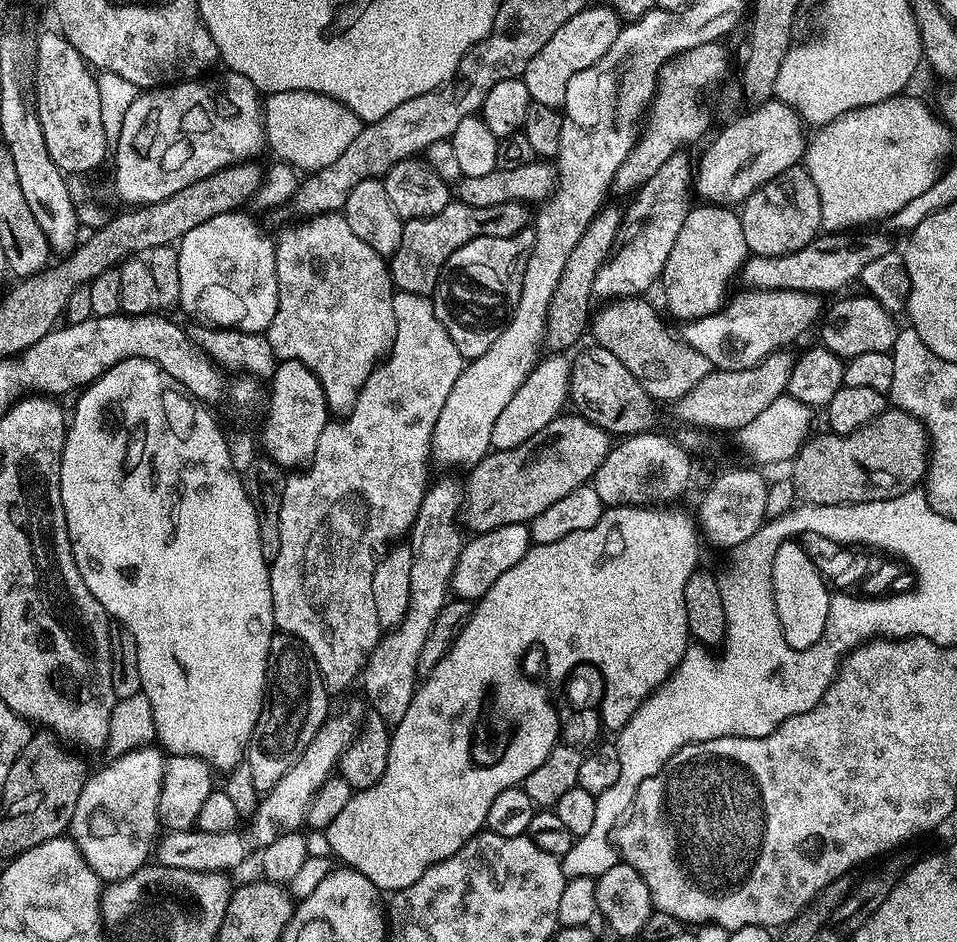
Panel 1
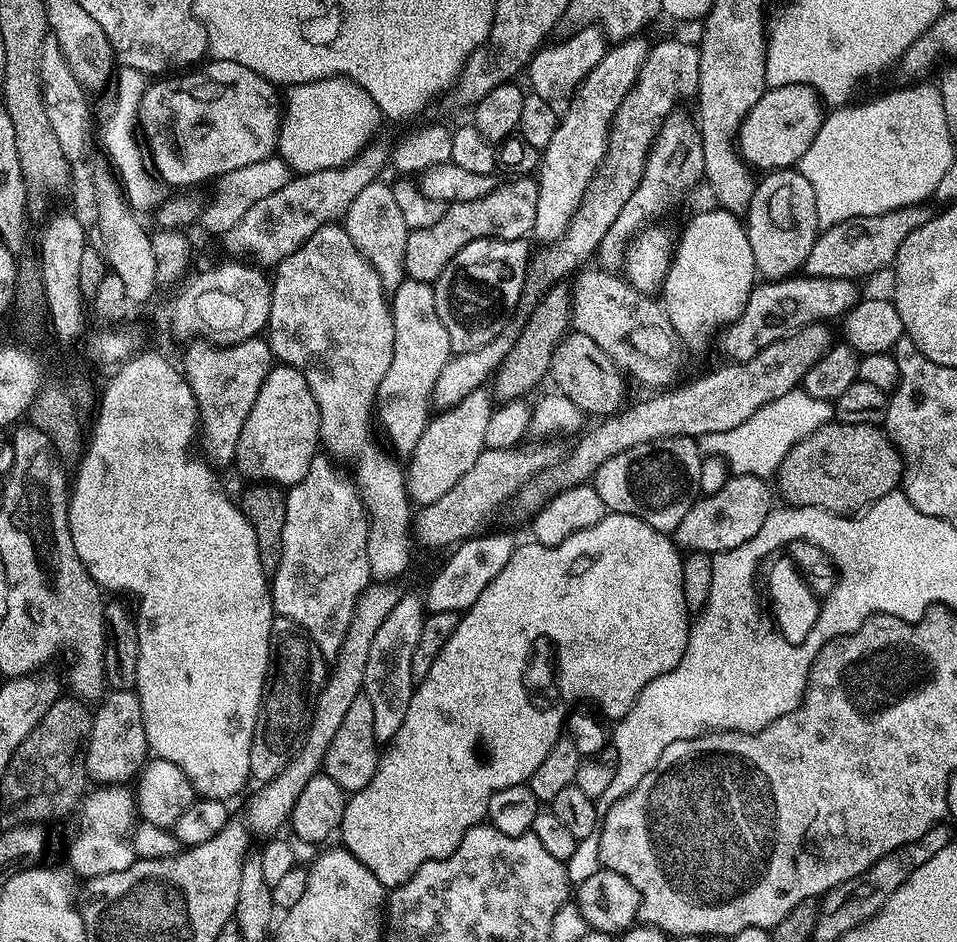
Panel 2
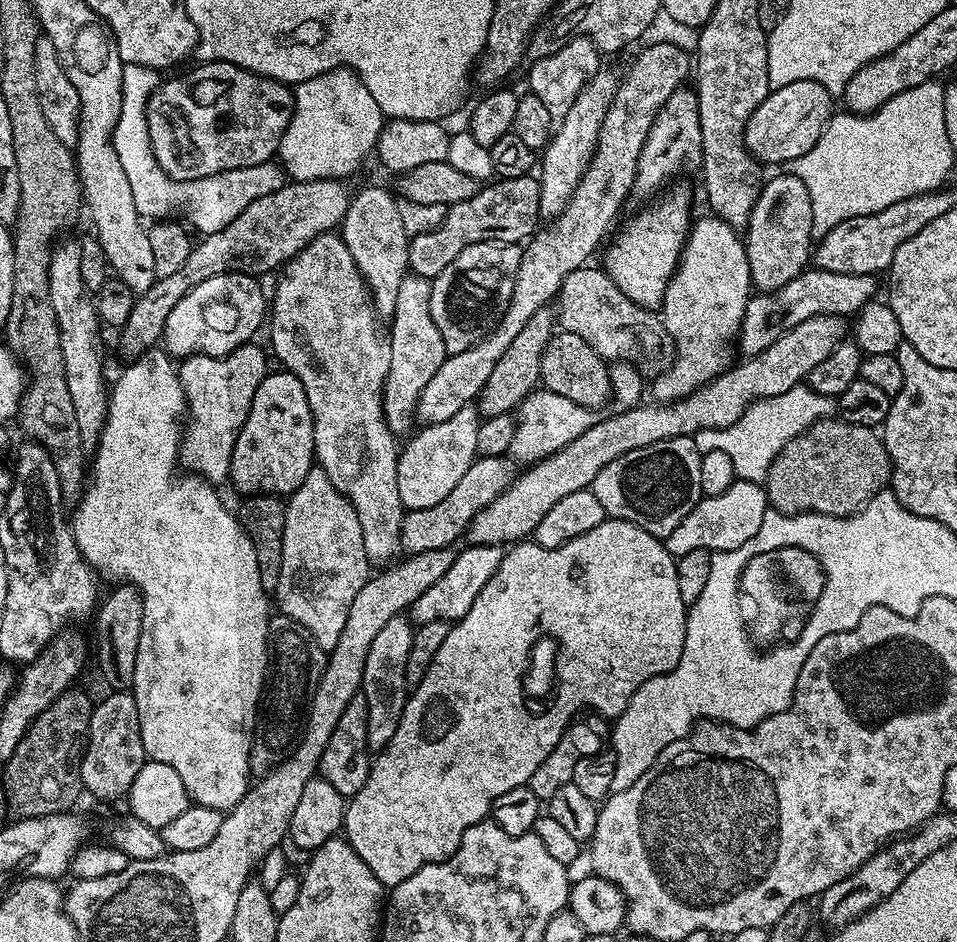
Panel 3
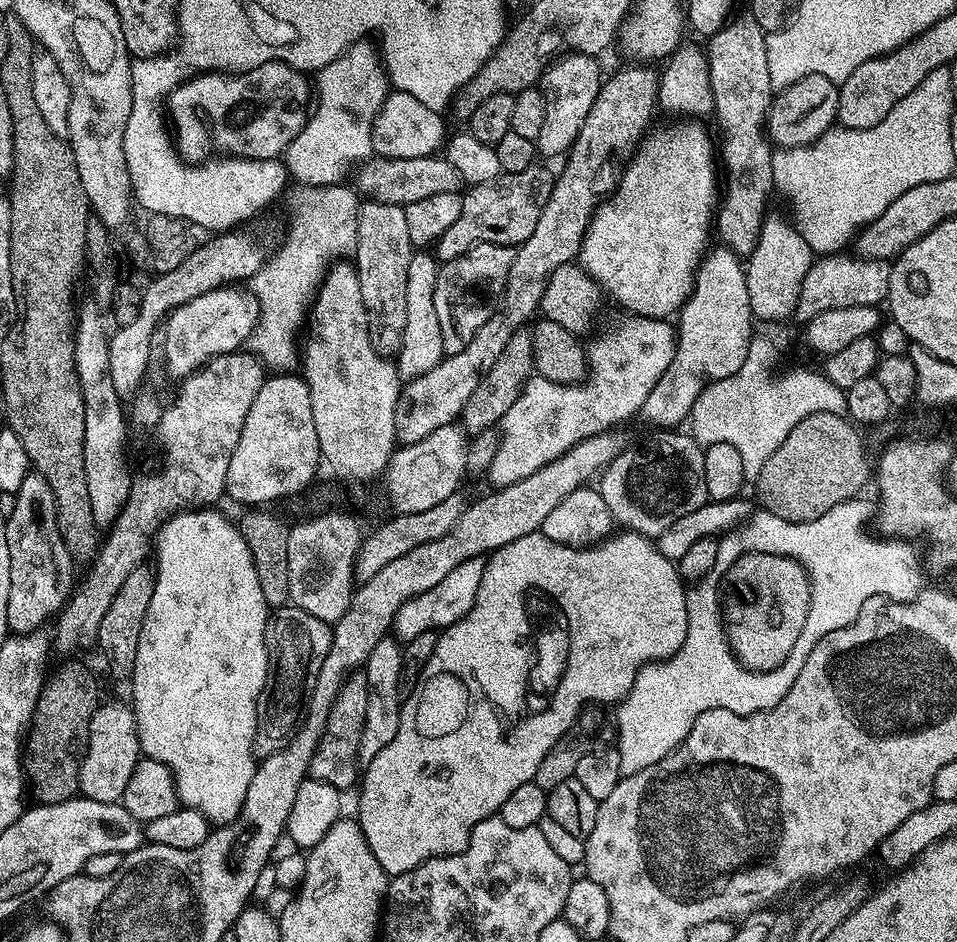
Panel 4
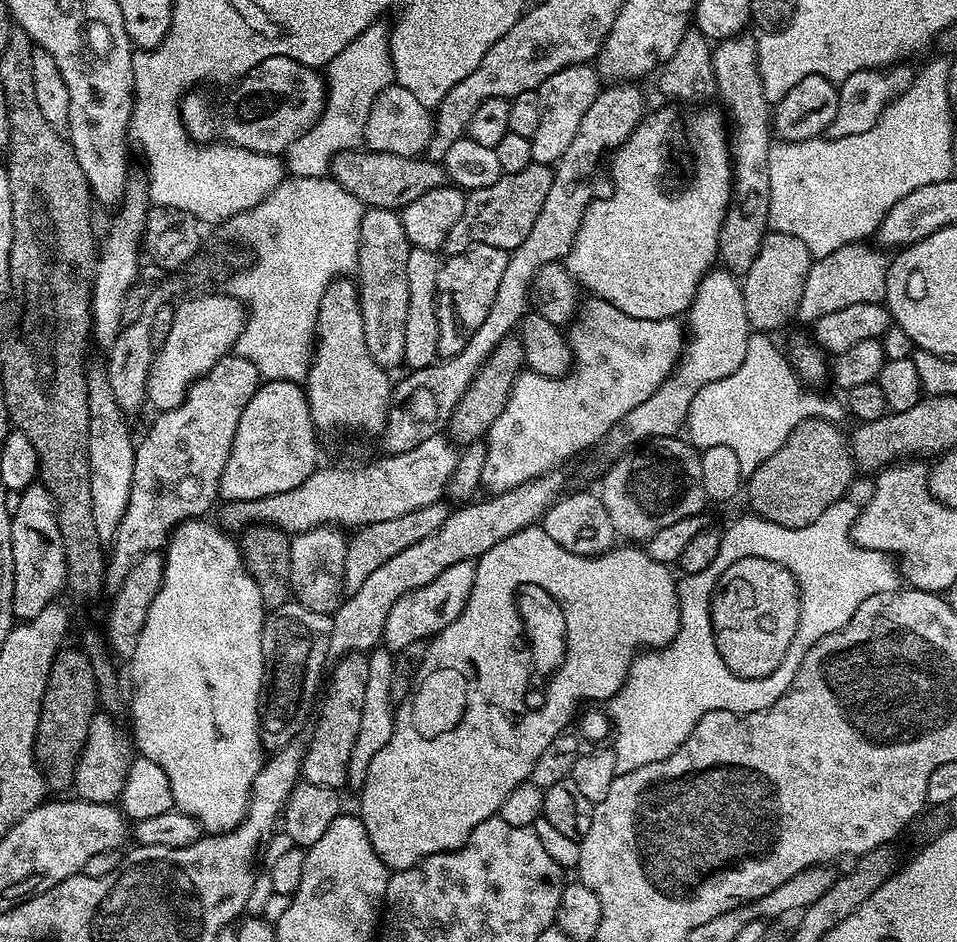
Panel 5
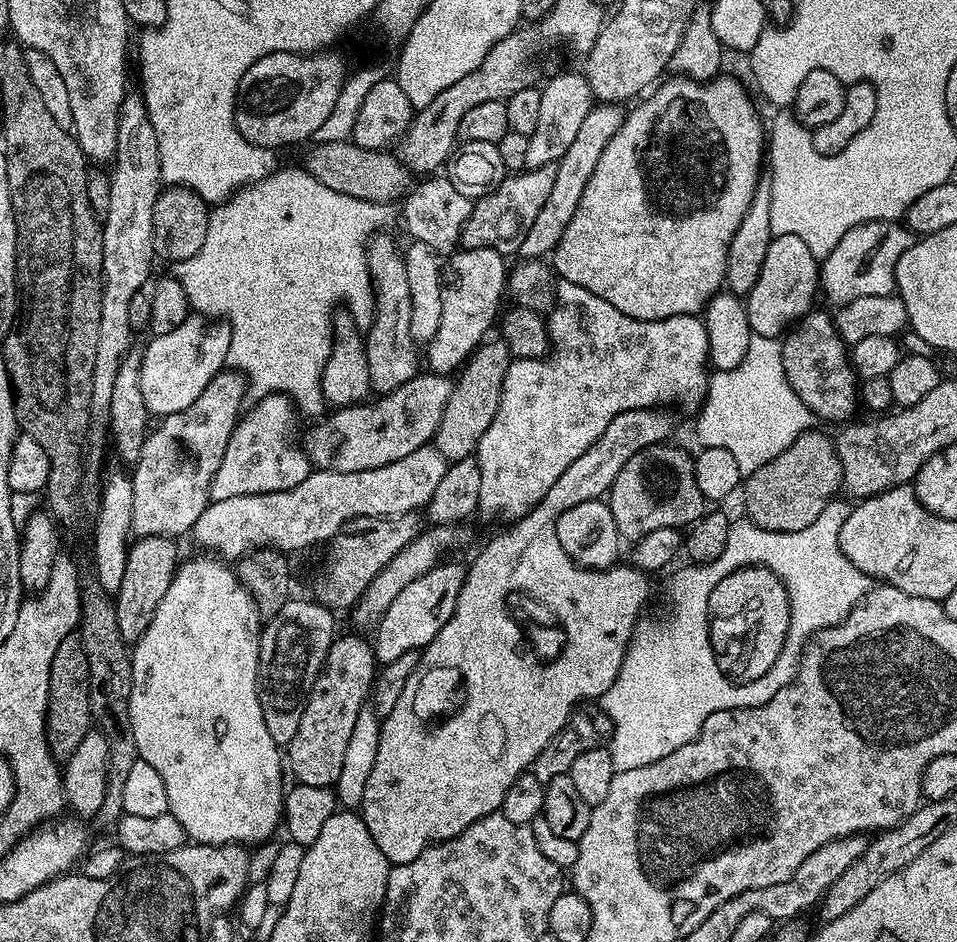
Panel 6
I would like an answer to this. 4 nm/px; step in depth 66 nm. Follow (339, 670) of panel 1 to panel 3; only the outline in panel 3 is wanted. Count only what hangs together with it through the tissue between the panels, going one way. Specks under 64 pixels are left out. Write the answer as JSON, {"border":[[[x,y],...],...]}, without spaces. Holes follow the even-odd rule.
{"border":[[[404,276],[398,290],[398,306],[390,318],[390,374],[384,383],[384,418],[396,434],[413,431],[418,398],[422,390],[426,390],[426,382],[430,382],[438,366],[442,366],[446,355],[442,334],[438,332],[438,326],[434,326],[434,314],[430,314],[431,293],[432,280],[429,277]],[[314,466],[310,474],[287,497],[284,510],[284,533],[282,534],[282,570],[274,593],[274,604],[281,613],[306,626],[325,654],[334,650],[350,615],[350,605],[358,590],[368,580],[370,561],[362,542],[362,526],[354,506],[345,496],[334,494],[330,478],[319,466]]]}

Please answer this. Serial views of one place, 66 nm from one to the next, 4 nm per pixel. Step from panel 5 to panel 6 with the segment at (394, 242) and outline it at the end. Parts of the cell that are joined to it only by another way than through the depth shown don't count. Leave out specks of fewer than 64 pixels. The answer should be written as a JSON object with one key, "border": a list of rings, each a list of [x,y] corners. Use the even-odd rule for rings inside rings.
{"border":[[[377,234],[369,241],[368,272],[372,275],[372,283],[376,294],[376,309],[372,311],[372,323],[367,325],[364,349],[366,362],[370,366],[370,382],[377,393],[387,394],[393,392],[398,386],[410,382],[410,378],[418,375],[422,360],[416,357],[418,346],[410,332],[410,318],[412,317],[412,303],[410,302],[410,282],[406,279],[406,266],[401,245],[396,245],[388,234]]]}

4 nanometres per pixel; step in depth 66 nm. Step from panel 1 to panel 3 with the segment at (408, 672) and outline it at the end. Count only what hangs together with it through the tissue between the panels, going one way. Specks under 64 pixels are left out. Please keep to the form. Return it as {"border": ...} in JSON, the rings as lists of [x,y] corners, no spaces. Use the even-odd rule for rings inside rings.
{"border":[[[407,615],[390,618],[374,642],[370,642],[370,654],[366,654],[362,694],[368,707],[368,747],[373,753],[388,745],[390,738],[394,738],[394,730],[398,730],[398,722],[402,722],[402,710],[410,691],[406,682],[406,658],[410,655],[413,631],[414,625]]]}

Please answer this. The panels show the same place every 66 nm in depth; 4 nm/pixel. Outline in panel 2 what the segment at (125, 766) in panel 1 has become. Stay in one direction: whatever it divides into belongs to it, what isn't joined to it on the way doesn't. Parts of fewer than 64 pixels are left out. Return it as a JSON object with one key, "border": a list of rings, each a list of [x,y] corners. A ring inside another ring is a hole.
{"border":[[[96,786],[85,795],[78,809],[80,829],[68,844],[66,861],[67,867],[77,877],[114,874],[118,870],[126,870],[138,858],[133,844],[134,829],[138,824],[138,800],[124,788],[127,787]]]}

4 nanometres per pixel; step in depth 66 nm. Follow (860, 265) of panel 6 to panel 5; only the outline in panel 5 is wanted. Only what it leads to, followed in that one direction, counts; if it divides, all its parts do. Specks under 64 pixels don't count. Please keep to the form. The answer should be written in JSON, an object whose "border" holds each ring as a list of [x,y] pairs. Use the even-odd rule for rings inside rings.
{"border":[[[857,242],[842,246],[829,256],[813,259],[809,263],[808,277],[802,290],[799,319],[814,322],[826,314],[834,314],[834,310],[842,306],[854,306],[858,302],[881,303],[886,294],[890,256],[887,251],[876,248],[871,248],[868,242]]]}

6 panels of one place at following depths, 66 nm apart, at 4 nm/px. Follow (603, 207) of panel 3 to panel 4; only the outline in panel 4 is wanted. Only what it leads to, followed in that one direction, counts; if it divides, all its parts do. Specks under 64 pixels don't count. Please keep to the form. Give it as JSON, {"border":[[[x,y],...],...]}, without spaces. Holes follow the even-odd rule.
{"border":[[[624,68],[601,83],[598,98],[594,106],[590,106],[586,122],[582,122],[582,130],[566,153],[568,165],[561,176],[555,177],[542,218],[538,218],[538,226],[534,226],[534,234],[515,249],[516,257],[510,266],[499,309],[492,313],[482,330],[478,330],[478,334],[458,350],[458,354],[445,356],[434,370],[426,370],[426,374],[403,385],[394,414],[396,438],[401,445],[422,442],[426,434],[434,434],[434,430],[442,430],[442,426],[456,424],[461,419],[466,401],[474,390],[478,390],[484,372],[502,358],[502,350],[506,350],[506,342],[510,342],[512,335],[525,327],[532,315],[537,315],[554,270],[573,263],[579,257],[584,235],[598,205],[602,198],[616,191],[616,163],[632,159],[652,120],[652,111],[657,111],[659,86],[660,76],[652,68]]]}

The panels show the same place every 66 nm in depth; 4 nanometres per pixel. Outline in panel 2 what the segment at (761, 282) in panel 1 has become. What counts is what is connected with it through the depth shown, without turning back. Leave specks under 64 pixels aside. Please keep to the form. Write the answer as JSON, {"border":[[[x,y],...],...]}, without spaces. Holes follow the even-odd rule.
{"border":[[[913,206],[899,208],[881,216],[859,216],[853,220],[844,220],[823,229],[816,237],[814,246],[806,258],[803,271],[810,276],[826,280],[859,281],[859,276],[872,276],[879,268],[893,263],[906,238],[918,226],[922,226],[930,218],[927,207]]]}

